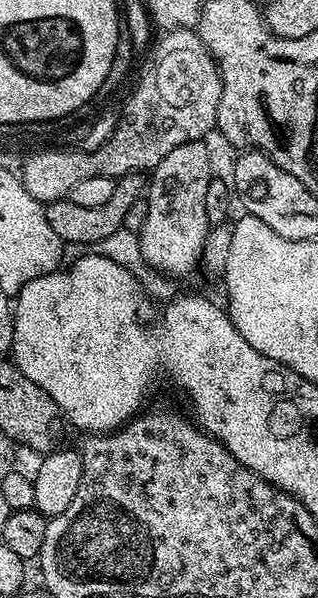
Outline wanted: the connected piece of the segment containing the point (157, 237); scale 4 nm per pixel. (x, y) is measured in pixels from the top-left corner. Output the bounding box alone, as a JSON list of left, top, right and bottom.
[139,140,211,279]

